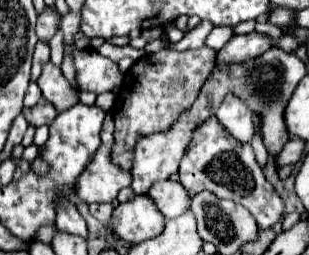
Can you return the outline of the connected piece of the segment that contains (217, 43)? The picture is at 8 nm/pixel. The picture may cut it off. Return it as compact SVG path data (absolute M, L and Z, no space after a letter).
M215 27L206 39L206 45L215 51L219 51L229 39L233 37L233 29L231 27Z

